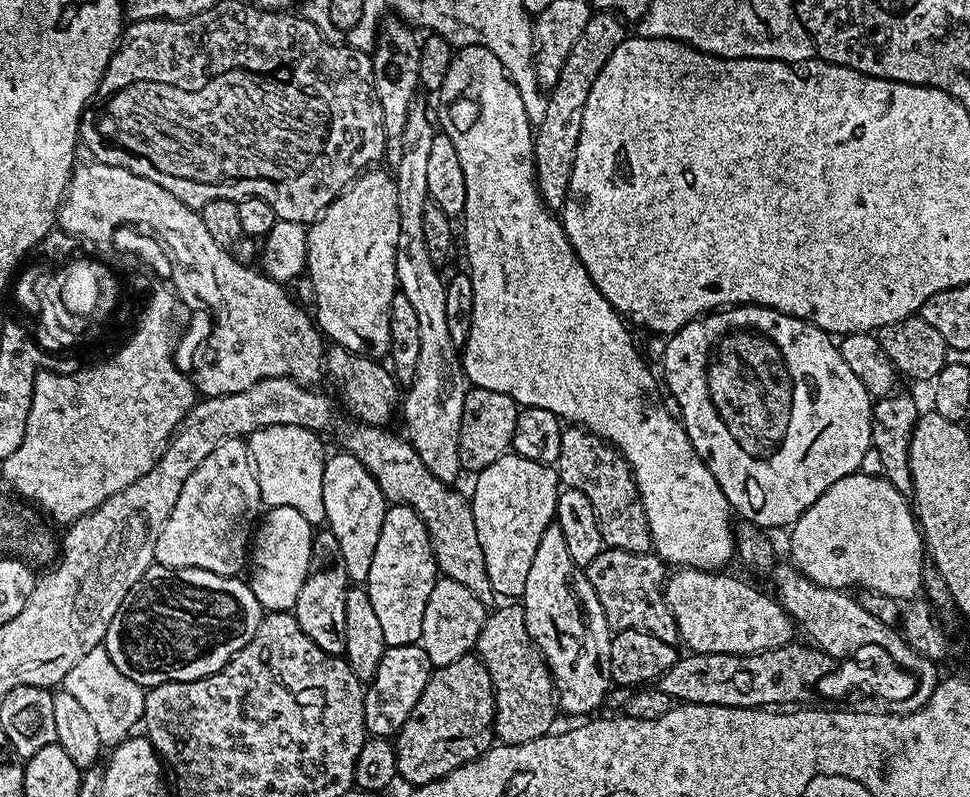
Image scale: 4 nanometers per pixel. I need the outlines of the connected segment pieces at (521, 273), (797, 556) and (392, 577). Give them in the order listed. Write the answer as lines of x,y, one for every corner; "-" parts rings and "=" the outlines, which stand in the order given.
461,48
455,53
450,62
450,70
446,70
446,82
442,82
438,93
440,99
440,124
443,135
454,142
454,150
458,154
458,162
462,166
462,178
466,178
466,206
462,213
464,220
464,252
468,255
467,271
472,277
474,286
474,310
472,311
472,325
468,331
468,340
462,345
462,363
467,383
474,388
498,390
506,394
517,405
526,408
541,408
550,410
550,414
560,417
561,421
572,426
583,426
596,436
601,436
616,447
626,458
632,468
632,476
638,486
638,494
642,498
642,506
646,510
646,518
652,535
652,547
655,555
659,556
668,566
680,568
701,568
703,572
714,572
725,567
724,563
734,556
734,513
728,505
726,494
722,494
722,486
710,474
704,465
690,438
686,434
683,423
677,417
666,414
661,404
662,392
656,389
656,380
648,368
640,368
640,352
632,345
632,336
628,333
629,325
625,323
619,312
606,302
606,298
588,279
586,266
576,257
576,252
564,233
564,225
556,220
553,213
544,205
540,192
536,189
536,167
532,164
532,137
534,126
529,122
526,106
522,106
522,94
510,82
506,70
502,70
502,62
490,54
485,48
=
859,471
834,482
834,486
830,486
818,502
814,502
796,519
795,524
791,525
791,532
791,563
801,575
818,586
841,590
868,589
899,602
911,601
915,597
912,595
921,591
926,567
924,537
920,534
909,501
880,476
867,476
=
394,504
384,513
384,529
378,534
378,546
374,546
374,562
370,562
370,574
366,581
369,600
382,625
382,635
387,647
415,644
422,634
424,602
430,598
434,583
432,543
424,531
424,524
416,519
416,511
409,504

